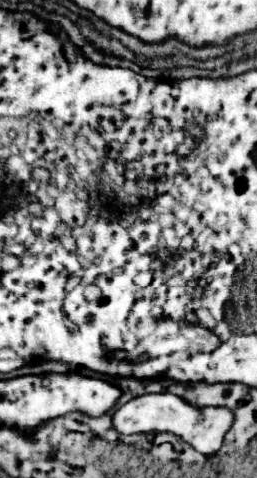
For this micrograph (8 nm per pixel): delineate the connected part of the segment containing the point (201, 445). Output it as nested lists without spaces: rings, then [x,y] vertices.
[[[161,392],[161,394],[143,394],[129,400],[113,414],[113,426],[119,434],[137,434],[137,432],[173,432],[189,442],[201,454],[215,454],[223,446],[223,438],[233,426],[233,410],[223,406],[191,406],[183,398]]]

